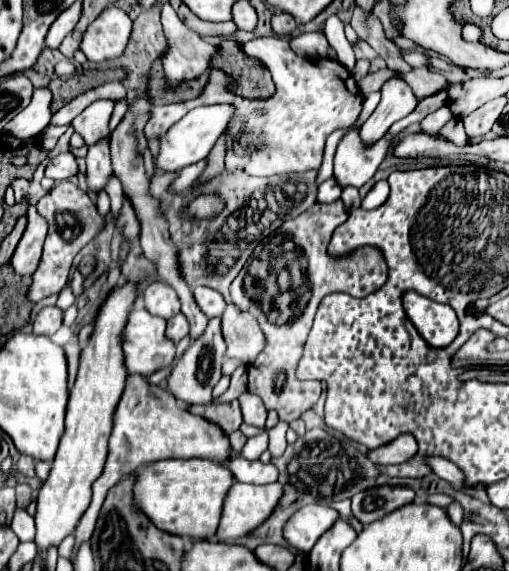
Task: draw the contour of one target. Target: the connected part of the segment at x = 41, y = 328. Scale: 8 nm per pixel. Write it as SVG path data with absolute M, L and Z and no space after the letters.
M47 306L35 316L33 332L39 336L51 336L61 328L61 320L63 320L61 310L57 306Z

